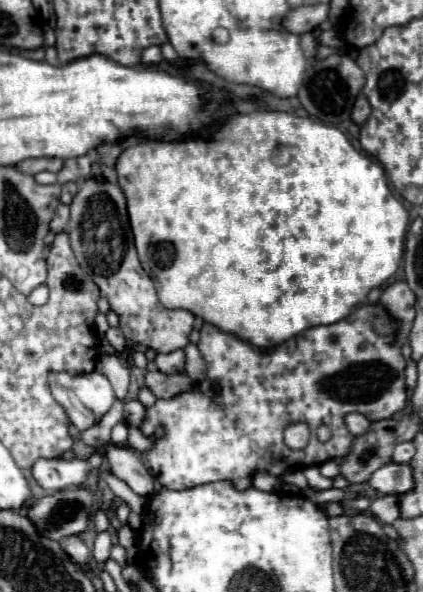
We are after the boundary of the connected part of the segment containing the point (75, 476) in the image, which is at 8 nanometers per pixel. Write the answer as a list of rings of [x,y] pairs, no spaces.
[[[97,452],[89,460],[79,460],[79,458],[43,460],[41,458],[33,464],[33,476],[41,488],[45,488],[47,492],[57,492],[63,488],[79,486],[87,478],[87,474],[93,468],[99,468],[101,464],[103,464],[103,456]]]

